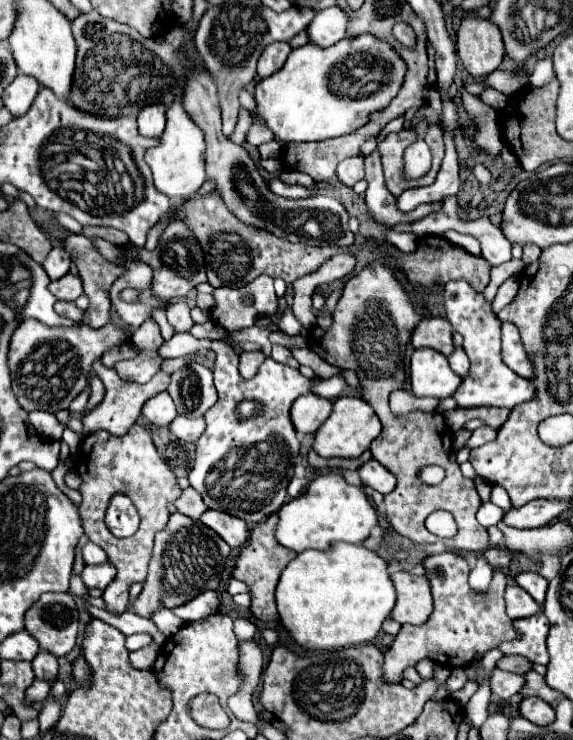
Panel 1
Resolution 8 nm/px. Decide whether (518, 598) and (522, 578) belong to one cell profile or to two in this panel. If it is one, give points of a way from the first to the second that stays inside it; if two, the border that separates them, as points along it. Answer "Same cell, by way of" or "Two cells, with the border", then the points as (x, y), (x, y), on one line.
Two cells, with the border (516, 584), (525, 589), (542, 606)

